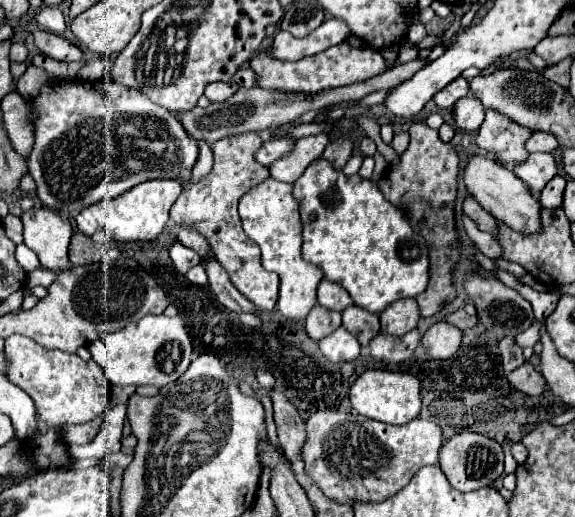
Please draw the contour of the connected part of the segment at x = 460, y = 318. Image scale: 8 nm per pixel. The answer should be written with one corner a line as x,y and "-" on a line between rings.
458,309
456,313
448,315
448,317
446,317
446,321
450,321
450,323
454,321
454,325
456,325
458,329
462,329
462,331
464,331
464,329
474,327
474,325
478,323
478,315
472,315
472,317
470,317
470,315
468,315
464,309

